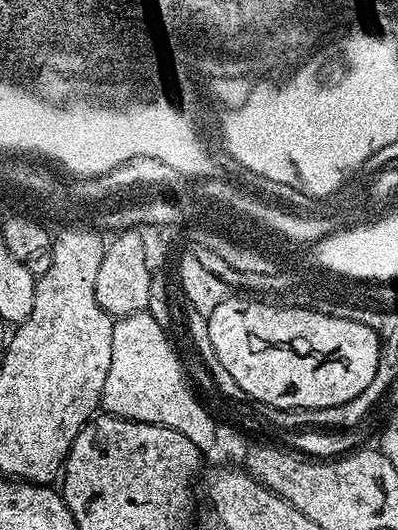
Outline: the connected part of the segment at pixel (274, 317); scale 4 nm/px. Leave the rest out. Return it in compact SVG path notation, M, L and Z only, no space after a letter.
M227 298L225 301L207 318L210 322L210 332L207 338L213 342L213 349L217 358L221 360L223 367L233 376L233 379L244 390L248 399L255 401L255 404L273 405L281 409L321 409L333 408L337 405L343 405L346 401L353 400L359 396L365 388L373 381L373 376L378 370L380 356L380 338L378 334L373 333L372 329L366 330L363 324L356 322L334 322L331 316L320 315L298 315L297 312L289 312L286 308L269 308L267 306L255 306L253 300L233 300Z

